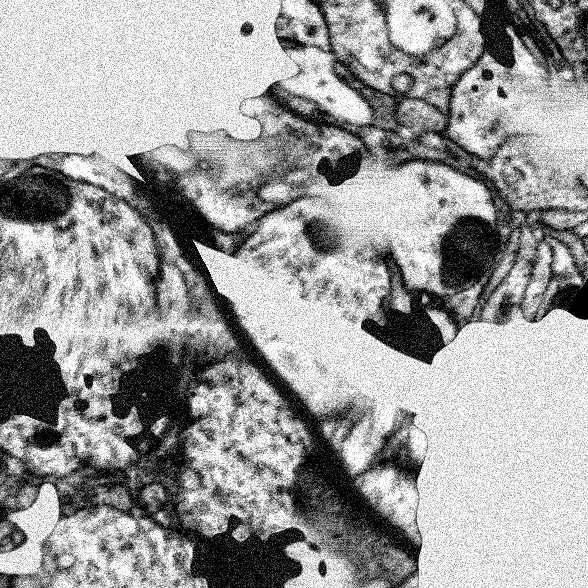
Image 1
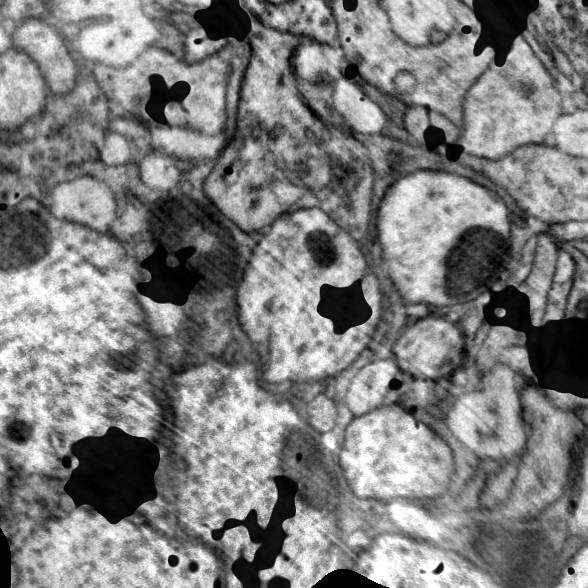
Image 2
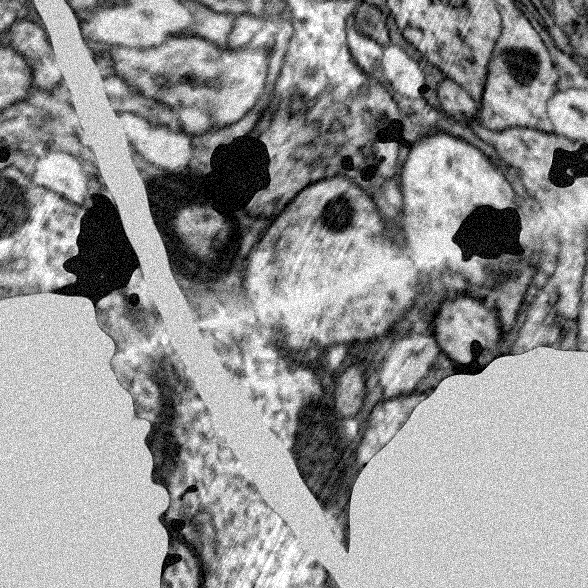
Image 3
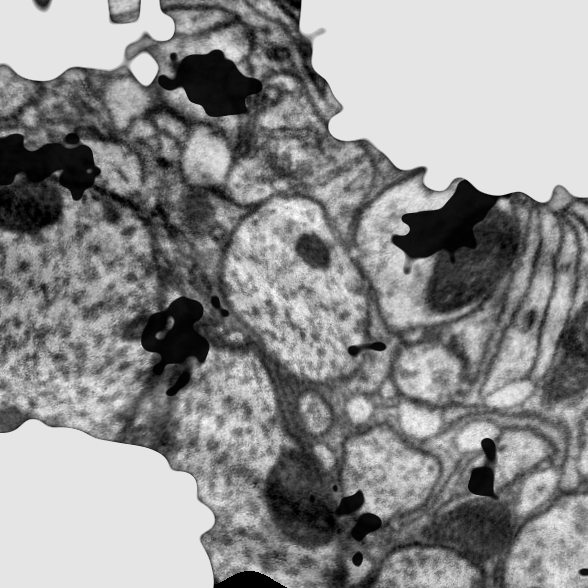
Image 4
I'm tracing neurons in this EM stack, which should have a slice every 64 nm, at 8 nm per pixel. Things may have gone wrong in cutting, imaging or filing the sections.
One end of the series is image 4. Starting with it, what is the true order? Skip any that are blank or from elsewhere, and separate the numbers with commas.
4, 1, 2, 3

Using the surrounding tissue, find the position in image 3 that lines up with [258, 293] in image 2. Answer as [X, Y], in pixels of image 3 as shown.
[261, 276]

